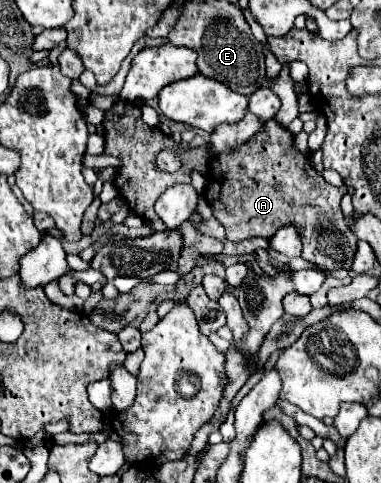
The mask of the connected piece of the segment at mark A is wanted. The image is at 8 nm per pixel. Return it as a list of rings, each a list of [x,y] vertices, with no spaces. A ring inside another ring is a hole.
[[[269,120],[265,126],[243,146],[243,150],[237,150],[235,154],[219,154],[211,160],[209,166],[209,182],[205,188],[205,198],[211,204],[215,218],[225,226],[227,238],[231,242],[247,240],[247,238],[271,238],[275,236],[275,230],[287,224],[295,224],[301,230],[303,240],[303,258],[311,264],[315,264],[321,270],[351,270],[353,258],[357,254],[357,238],[351,234],[347,220],[341,212],[339,200],[345,194],[345,186],[335,188],[327,184],[321,176],[315,174],[315,170],[309,164],[307,156],[297,154],[293,148],[293,136],[287,134],[287,130],[277,122]]]

